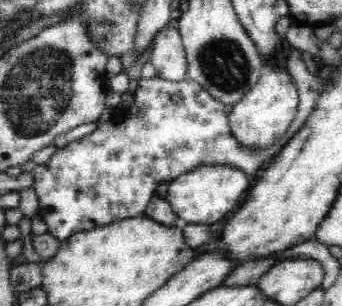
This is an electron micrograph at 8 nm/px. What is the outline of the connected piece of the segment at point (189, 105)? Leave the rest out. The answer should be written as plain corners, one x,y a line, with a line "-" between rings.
294,49
290,54
287,69
299,94
297,115
286,134
262,150
246,149
232,137
226,105
212,97
200,83
190,78
180,82
159,76
140,78
133,103
125,111
118,111
84,138
56,149
48,162
31,170
31,186
37,194
38,215
44,220
45,232
62,242
76,233
128,218
142,218
159,184
202,165
236,166
250,184
254,182
259,169
308,120
322,90
323,82
308,71
299,50

